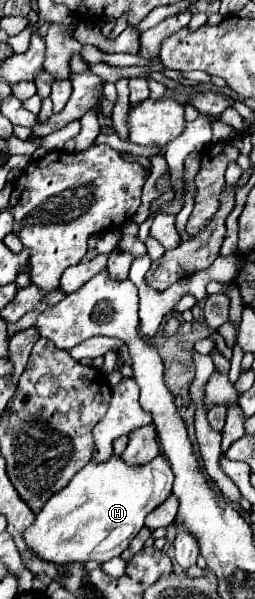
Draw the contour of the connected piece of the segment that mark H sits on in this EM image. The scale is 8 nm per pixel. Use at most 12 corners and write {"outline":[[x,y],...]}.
{"outline":[[163,455],[91,459],[25,543],[55,565],[105,563],[171,495]]}

